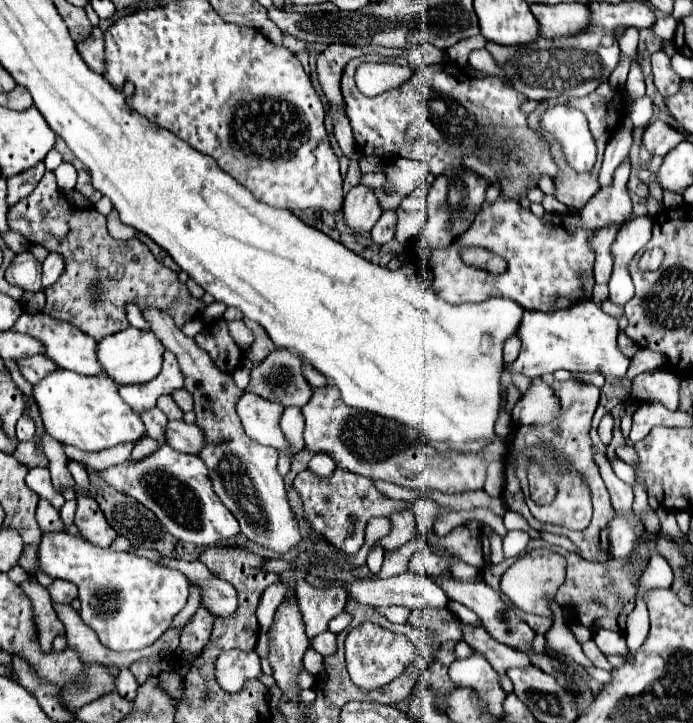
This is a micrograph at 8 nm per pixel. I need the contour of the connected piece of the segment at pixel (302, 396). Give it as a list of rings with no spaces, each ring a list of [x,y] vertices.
[[[276,349],[262,363],[252,367],[246,391],[282,403],[284,407],[304,407],[312,397],[312,389],[302,375],[300,357],[288,349]]]

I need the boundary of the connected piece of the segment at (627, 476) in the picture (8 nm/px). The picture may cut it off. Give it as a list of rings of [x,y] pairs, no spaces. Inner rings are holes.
[[[614,455],[614,459],[612,459],[612,469],[614,469],[614,473],[622,479],[622,481],[626,481],[628,485],[632,485],[632,481],[634,481],[634,469],[628,465],[628,463],[624,463],[618,455]]]

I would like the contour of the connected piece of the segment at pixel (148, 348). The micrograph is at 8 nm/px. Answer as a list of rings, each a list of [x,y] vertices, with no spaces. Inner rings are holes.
[[[128,327],[124,331],[104,337],[98,343],[98,361],[100,361],[102,369],[106,371],[106,375],[110,379],[114,379],[118,385],[134,385],[134,383],[152,381],[160,373],[164,351],[166,349],[162,347],[162,343],[156,339],[156,335],[152,331]]]

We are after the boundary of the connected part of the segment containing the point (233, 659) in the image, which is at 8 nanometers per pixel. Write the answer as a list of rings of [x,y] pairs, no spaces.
[[[224,651],[216,661],[216,679],[224,691],[240,691],[244,681],[262,673],[256,651]]]

